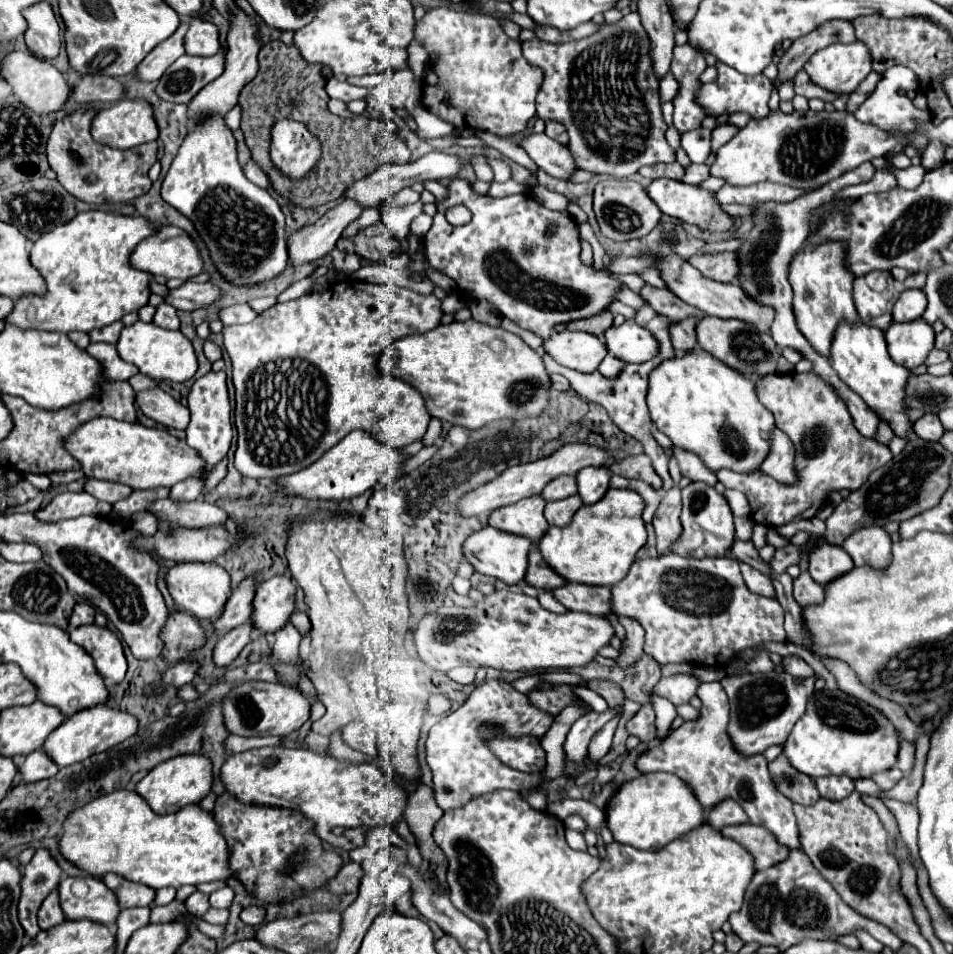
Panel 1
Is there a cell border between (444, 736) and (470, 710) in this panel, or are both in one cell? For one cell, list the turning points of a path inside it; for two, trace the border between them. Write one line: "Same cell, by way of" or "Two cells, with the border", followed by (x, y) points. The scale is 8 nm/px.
Same cell, by way of (459, 730)

